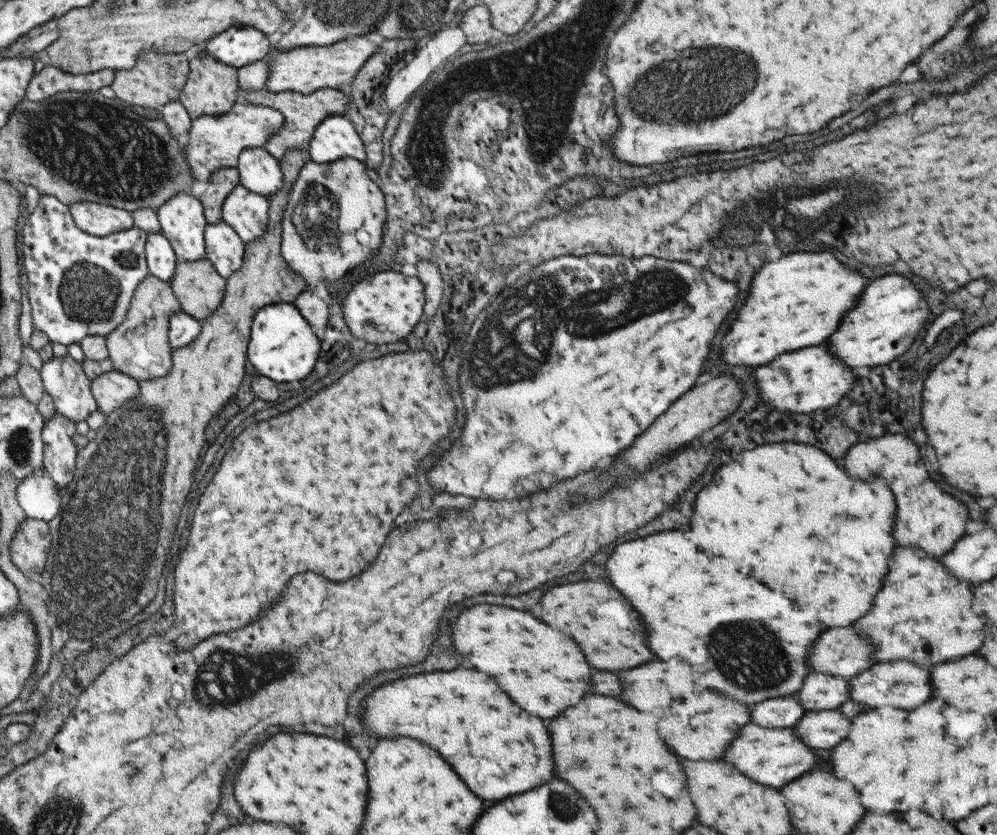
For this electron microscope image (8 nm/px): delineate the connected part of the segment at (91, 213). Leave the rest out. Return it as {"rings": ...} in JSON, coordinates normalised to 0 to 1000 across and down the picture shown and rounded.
{"rings":[[[76,242],[69,247],[76,271],[92,283],[105,284],[135,271],[132,255],[107,244]]]}

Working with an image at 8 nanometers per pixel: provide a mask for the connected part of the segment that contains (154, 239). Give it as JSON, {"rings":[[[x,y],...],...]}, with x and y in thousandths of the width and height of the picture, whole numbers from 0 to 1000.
{"rings":[[[161,278],[147,280],[145,305],[149,328],[171,339],[177,328],[177,316],[181,309],[177,307],[171,289]]]}

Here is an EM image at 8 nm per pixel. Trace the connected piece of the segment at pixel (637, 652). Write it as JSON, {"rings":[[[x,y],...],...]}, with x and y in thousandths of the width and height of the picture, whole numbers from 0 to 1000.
{"rings":[[[578,697],[552,707],[556,733],[544,733],[542,740],[564,757],[570,757],[588,783],[590,793],[604,802],[630,802],[656,790],[650,776],[648,750],[632,721],[608,697]]]}

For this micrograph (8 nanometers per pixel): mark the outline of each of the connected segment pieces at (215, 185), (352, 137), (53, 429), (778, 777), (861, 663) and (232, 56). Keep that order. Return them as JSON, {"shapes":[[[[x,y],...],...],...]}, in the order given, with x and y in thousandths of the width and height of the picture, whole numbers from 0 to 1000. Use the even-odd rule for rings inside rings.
{"shapes":[[[[221,201],[209,213],[209,225],[200,235],[205,249],[205,259],[211,268],[223,265],[223,254],[227,235],[241,222],[238,201]]],[[[343,137],[325,141],[315,156],[310,172],[311,192],[317,196],[329,196],[341,189],[357,189],[366,194],[367,181],[352,144]]],[[[55,498],[45,505],[42,517],[44,529],[43,558],[47,570],[56,580],[56,586],[68,583],[76,565],[77,537],[73,522],[76,508],[67,501]]],[[[756,865],[746,867],[742,872],[740,884],[736,886],[736,905],[734,905],[732,896],[730,896],[728,903],[726,903],[726,910],[730,910],[732,915],[736,913],[754,934],[758,934],[762,939],[778,941],[778,944],[782,944],[782,941],[794,937],[794,934],[802,932],[804,927],[812,925],[820,915],[820,908],[814,901],[814,895],[810,895],[796,878],[795,871],[764,871]]],[[[853,749],[828,754],[828,757],[822,759],[820,764],[822,764],[822,766],[820,766],[818,771],[814,771],[812,786],[808,788],[813,805],[847,811],[851,814],[867,805],[867,802],[871,802],[871,800],[877,795],[875,783],[879,781],[879,777],[875,775],[875,770],[871,768],[869,760],[859,758],[857,751]]],[[[253,31],[231,32],[198,59],[193,59],[190,66],[196,63],[197,67],[211,67],[222,77],[239,83],[263,72],[271,61],[272,53],[268,42]]]]}

